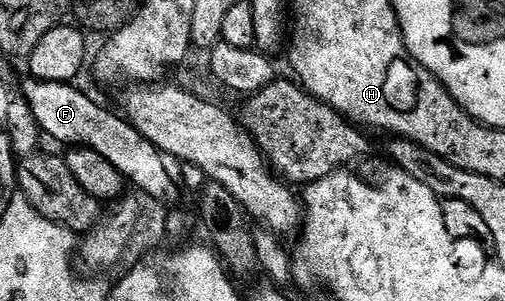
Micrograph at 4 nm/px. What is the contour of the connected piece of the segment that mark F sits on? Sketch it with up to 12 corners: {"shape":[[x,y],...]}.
{"shape":[[26,79],[42,133],[172,205],[166,157],[72,83]]}

